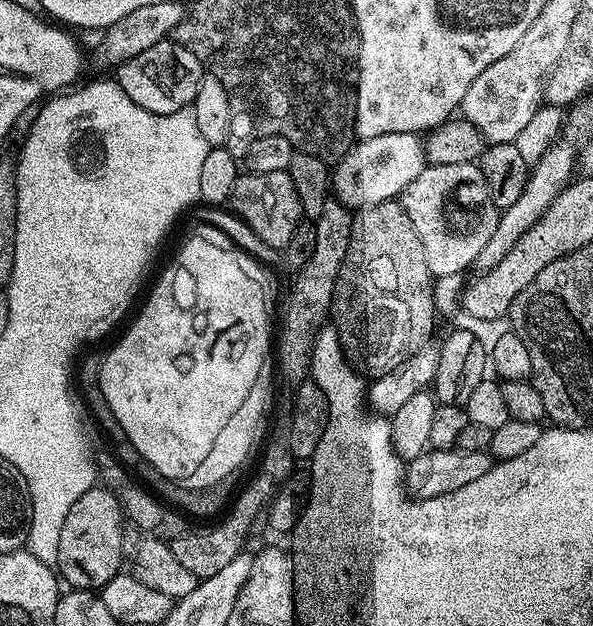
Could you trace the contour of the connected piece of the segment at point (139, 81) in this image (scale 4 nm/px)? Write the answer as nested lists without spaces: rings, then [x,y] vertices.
[[[172,41],[156,43],[151,45],[151,49],[143,49],[139,57],[131,57],[124,64],[124,71],[123,86],[127,97],[131,97],[135,105],[156,115],[186,110],[192,104],[203,74],[201,62],[195,57],[195,53]]]

